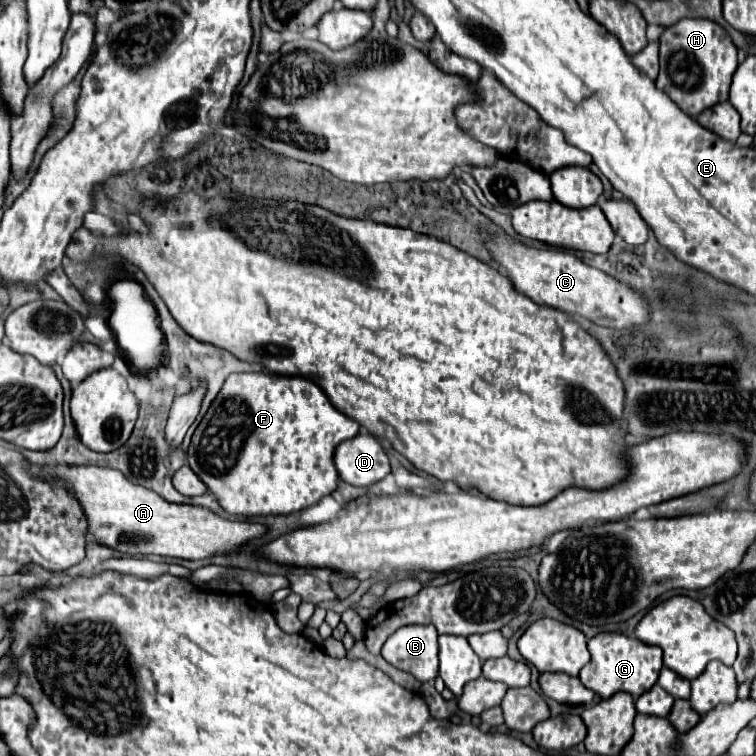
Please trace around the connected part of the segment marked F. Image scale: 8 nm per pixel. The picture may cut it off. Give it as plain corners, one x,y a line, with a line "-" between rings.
243,372
243,374
229,374
223,388
219,390
219,394
215,396
215,400
211,402
207,414
203,416
201,424
197,426
191,444
189,444
189,466
191,470
207,484
209,492
213,492
219,500
219,504
229,512
229,514
241,514
241,516
267,516
267,514
291,514
303,508
309,508
313,504
317,504
323,496
331,494
337,488
339,482
339,472
335,468
333,462
333,454
335,448
343,442
349,440
353,436
357,436
359,432
359,424
351,418
347,418
345,414
341,414
339,410
333,408
333,404
329,402
329,398
325,396
325,392
309,378
299,378
299,376
277,376
277,374
265,374
265,372

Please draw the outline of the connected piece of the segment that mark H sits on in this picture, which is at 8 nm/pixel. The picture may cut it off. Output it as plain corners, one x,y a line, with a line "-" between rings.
685,18
665,28
659,40
661,70
655,84
659,90
667,92
685,114
697,118
699,112
727,100
731,76
737,68
737,48
719,24
711,20

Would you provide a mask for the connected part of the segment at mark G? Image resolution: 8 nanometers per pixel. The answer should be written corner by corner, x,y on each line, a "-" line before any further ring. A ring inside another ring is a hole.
603,632
589,640
591,662
583,666
579,678
583,686
591,688
601,698
611,698
617,692
629,692
631,696
641,696
647,692
659,678
663,668
663,652
657,646
643,644
637,638
629,638
619,632

